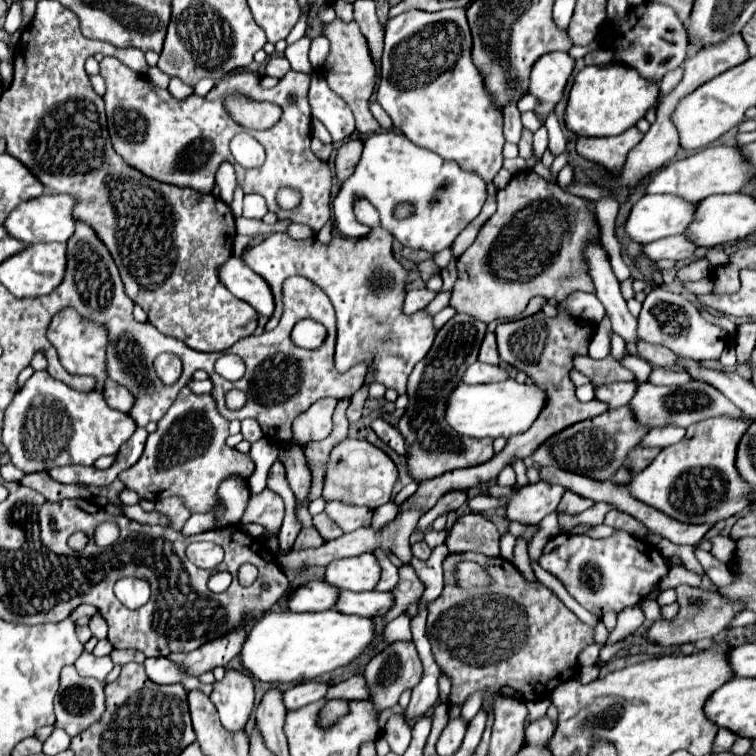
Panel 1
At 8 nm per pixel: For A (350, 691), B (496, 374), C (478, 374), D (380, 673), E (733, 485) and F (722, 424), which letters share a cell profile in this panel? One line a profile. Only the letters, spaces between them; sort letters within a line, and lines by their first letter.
A
B C
D
E F

